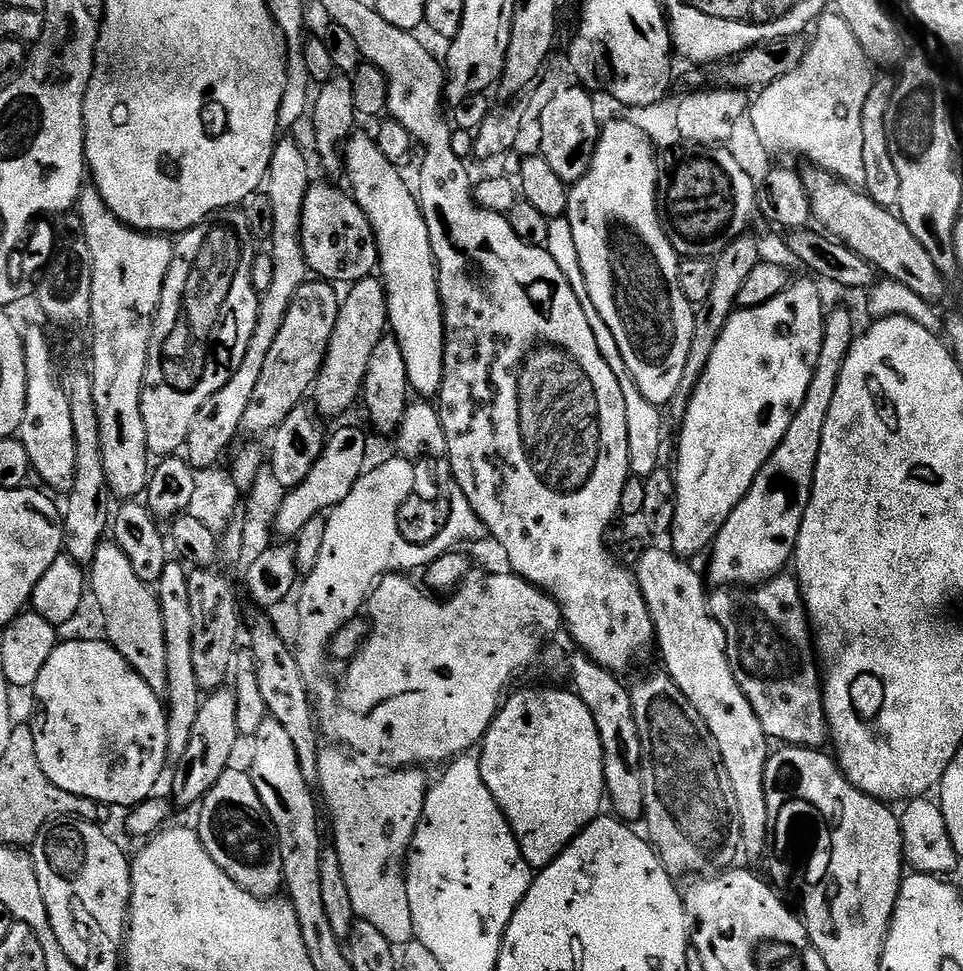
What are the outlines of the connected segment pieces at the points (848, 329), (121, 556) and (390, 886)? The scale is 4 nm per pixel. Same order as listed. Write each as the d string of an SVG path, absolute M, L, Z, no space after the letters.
M836 308L833 312L831 309L824 318L822 350L802 406L794 414L782 442L774 454L770 454L762 470L758 470L750 490L742 502L738 502L730 518L726 518L722 530L712 542L706 576L716 586L765 584L781 575L787 564L789 567L796 551L802 518L810 502L826 414L830 414L830 402L834 402L836 383L853 339L851 314L844 308Z
M105 542L98 546L90 565L90 592L96 595L96 604L100 607L100 616L104 619L104 628L108 643L113 644L130 662L132 669L158 694L161 698L168 695L168 679L166 678L166 634L162 630L162 610L157 593L138 574L134 574L134 566L124 549L115 542Z
M325 747L318 758L321 779L318 792L332 819L331 843L338 854L338 862L342 864L342 878L346 878L354 910L359 919L382 930L393 946L406 945L414 938L410 898L406 894L406 857L412 847L412 835L422 818L429 781L424 781L420 773L423 771L416 766L385 771L384 780L376 780L373 784L348 780L348 772L344 769L345 753L332 748Z

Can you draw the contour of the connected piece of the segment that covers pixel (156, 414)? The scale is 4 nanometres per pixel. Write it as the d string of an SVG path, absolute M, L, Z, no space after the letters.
M225 210L197 228L190 228L175 241L172 261L162 286L160 305L152 323L148 365L140 395L142 418L146 422L149 453L156 458L172 458L185 447L194 414L202 410L210 394L218 394L242 366L254 326L258 322L260 296L250 282L254 241L248 232L243 211Z

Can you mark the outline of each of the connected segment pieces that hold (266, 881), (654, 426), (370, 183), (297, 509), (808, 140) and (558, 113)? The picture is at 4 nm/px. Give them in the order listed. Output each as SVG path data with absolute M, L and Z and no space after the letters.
M229 766L214 782L214 786L198 805L200 821L194 831L200 835L206 854L246 894L259 900L271 900L281 895L284 888L282 854L272 831L268 815L264 813L262 798L254 790L251 771L244 772L237 766Z
M567 218L549 219L546 247L550 258L558 262L558 270L566 274L566 282L570 282L570 290L574 290L586 314L586 323L590 325L590 330L594 330L594 342L598 342L598 350L606 366L610 366L614 378L618 378L618 386L622 386L622 398L626 398L628 467L633 477L646 478L654 474L654 470L662 464L660 447L664 444L664 424L660 421L661 409L657 405L646 402L646 398L642 398L642 390L634 386L634 378L630 378L630 370L626 370L626 362L622 362L622 350L618 350L618 342L614 342L614 334L610 334L610 326L602 322L602 314L598 314L594 302L590 302L590 290L586 290L586 274L582 274L582 262L578 262L578 246L574 246L574 230L570 230L570 222Z
M353 135L342 149L342 160L346 172L348 168L348 184L352 187L350 195L365 212L373 228L379 260L378 276L388 299L388 327L402 350L402 358L406 360L409 389L415 395L417 392L420 398L435 397L444 377L444 307L440 301L440 283L436 277L436 259L430 246L430 230L420 209L417 193L408 189L407 182L400 177L403 176L401 169L386 162L371 135Z
M342 426L333 433L330 432L325 441L323 454L319 462L314 464L314 469L310 470L310 474L298 487L287 491L277 512L275 533L282 538L294 538L311 518L323 515L341 504L363 476L368 464L367 456L368 440L362 429L356 426Z
M825 14L815 25L816 41L807 45L800 65L778 78L773 84L759 89L756 101L750 104L752 128L760 144L768 152L801 152L809 165L843 180L845 184L862 186L866 182L866 166L862 162L862 110L865 93L860 92L866 57L854 38L854 30L846 26L839 14Z
M560 86L542 112L538 127L542 130L539 155L550 164L550 169L563 184L571 186L584 175L592 160L592 151L600 135L601 125L596 124L596 104L593 93L579 87Z

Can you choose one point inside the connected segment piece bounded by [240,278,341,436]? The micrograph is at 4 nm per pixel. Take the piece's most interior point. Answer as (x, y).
(291, 369)

